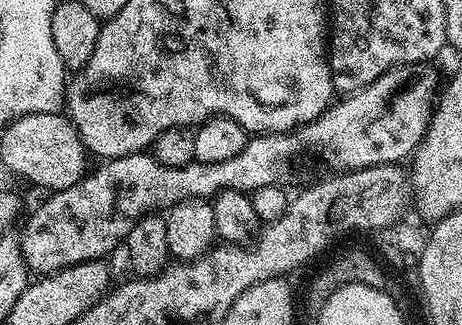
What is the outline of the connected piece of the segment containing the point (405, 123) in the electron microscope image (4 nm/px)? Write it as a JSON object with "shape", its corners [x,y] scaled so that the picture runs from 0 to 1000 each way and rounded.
{"shape":[[[894,191],[872,203],[853,203],[831,222],[805,258],[751,286],[716,314],[699,351],[684,369],[660,375],[656,388],[639,388],[617,412],[561,412],[535,434],[528,468],[502,480],[502,492],[485,492],[478,505],[442,505],[409,498],[390,517],[346,505],[331,471],[310,468],[242,486],[219,502],[212,526],[188,532],[156,578],[119,585],[106,600],[102,622],[91,622],[74,646],[74,662],[56,683],[56,702],[43,714],[48,772],[56,788],[58,822],[76,846],[117,843],[149,818],[175,806],[201,806],[227,797],[247,766],[262,760],[273,742],[277,714],[286,714],[286,689],[327,652],[351,652],[409,609],[461,612],[481,585],[530,585],[548,591],[574,572],[617,575],[619,560],[636,548],[643,511],[662,511],[669,498],[699,498],[714,529],[751,523],[786,523],[799,511],[840,511],[868,502],[868,486],[885,489],[905,458],[907,437],[922,412],[931,360],[944,335],[944,286],[950,280],[948,228],[937,200],[920,191]]]}

